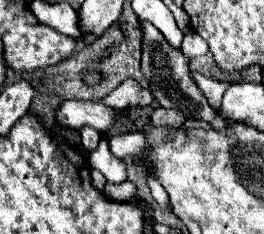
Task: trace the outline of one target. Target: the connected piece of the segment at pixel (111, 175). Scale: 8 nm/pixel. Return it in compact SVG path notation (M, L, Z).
M101 140L99 148L89 154L89 164L91 164L91 168L97 168L111 184L121 184L127 178L125 164L111 154L107 140Z

